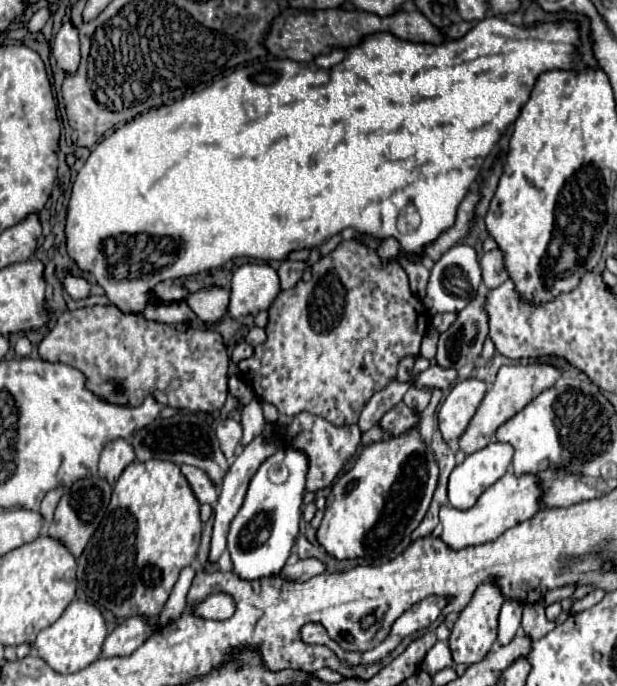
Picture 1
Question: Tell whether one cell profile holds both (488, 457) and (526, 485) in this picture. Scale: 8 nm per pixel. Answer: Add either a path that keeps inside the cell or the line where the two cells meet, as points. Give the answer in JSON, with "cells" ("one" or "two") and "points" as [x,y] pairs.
{"cells":"two","points":[[468,510],[476,504],[480,495],[490,485],[494,485],[510,469]]}

